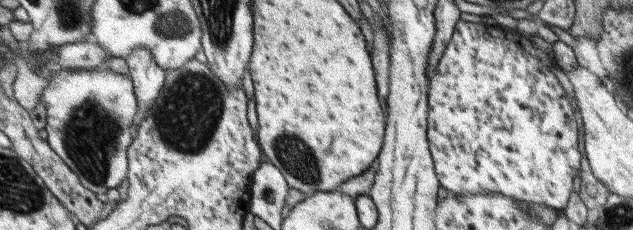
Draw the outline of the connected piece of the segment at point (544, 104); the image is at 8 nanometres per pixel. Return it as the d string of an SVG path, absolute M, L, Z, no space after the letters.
M458 19L429 79L426 119L426 137L434 171L447 192L457 195L500 193L556 211L564 209L580 165L578 125L564 89L550 73L552 59L553 55L539 51L530 41L524 49L520 41L508 39L498 27Z

